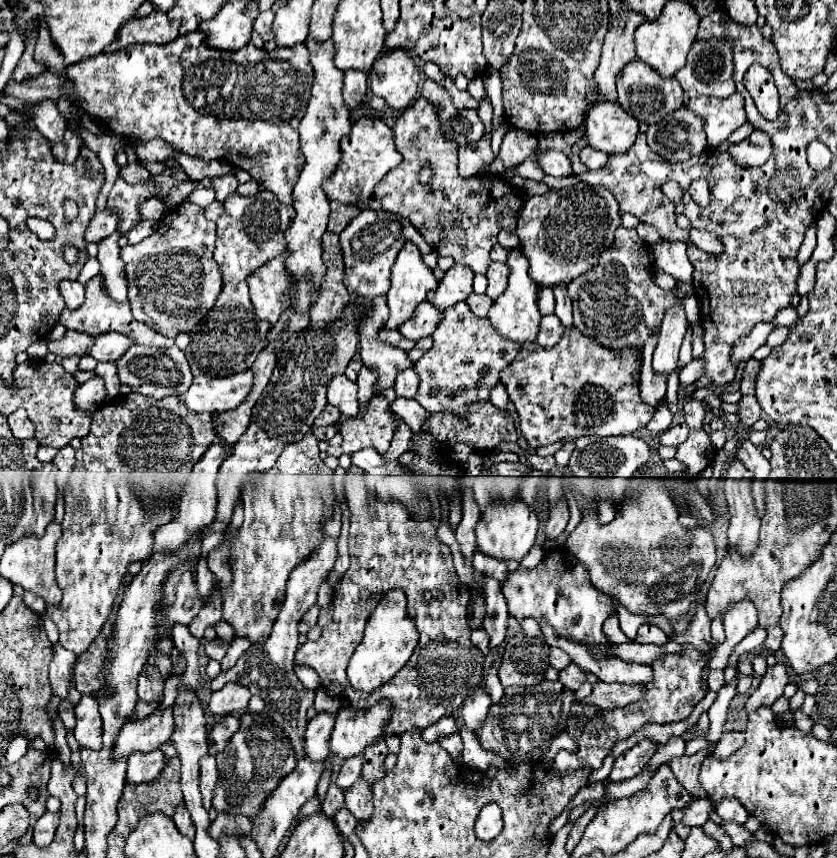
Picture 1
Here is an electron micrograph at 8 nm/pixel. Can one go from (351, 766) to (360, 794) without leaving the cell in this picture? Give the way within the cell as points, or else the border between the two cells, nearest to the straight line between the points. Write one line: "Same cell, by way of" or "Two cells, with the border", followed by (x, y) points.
Two cells, with the border (344, 792), (347, 792), (349, 789), (351, 789), (351, 787), (353, 787), (353, 785), (357, 782), (357, 779), (360, 776)

